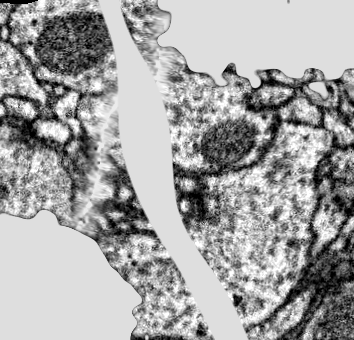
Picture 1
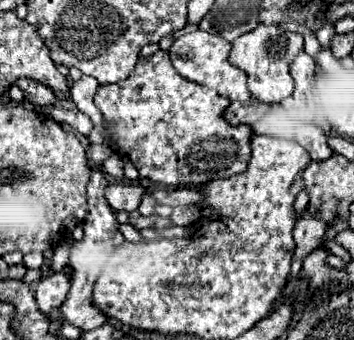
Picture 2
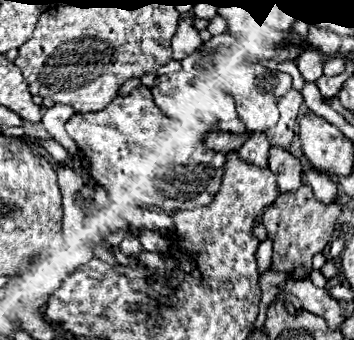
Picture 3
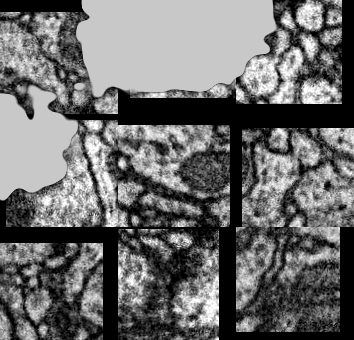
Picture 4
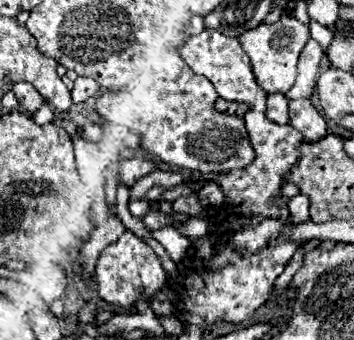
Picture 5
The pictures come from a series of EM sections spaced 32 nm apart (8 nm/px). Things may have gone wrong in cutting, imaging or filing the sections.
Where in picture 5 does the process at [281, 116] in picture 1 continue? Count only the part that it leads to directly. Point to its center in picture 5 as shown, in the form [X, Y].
[278, 104]

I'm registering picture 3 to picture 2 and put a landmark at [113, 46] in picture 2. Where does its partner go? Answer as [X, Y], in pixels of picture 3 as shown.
[95, 79]

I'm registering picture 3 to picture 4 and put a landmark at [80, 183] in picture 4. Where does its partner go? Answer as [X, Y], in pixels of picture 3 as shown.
[47, 213]

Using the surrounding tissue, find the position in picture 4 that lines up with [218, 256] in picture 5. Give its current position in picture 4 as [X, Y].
[207, 265]

